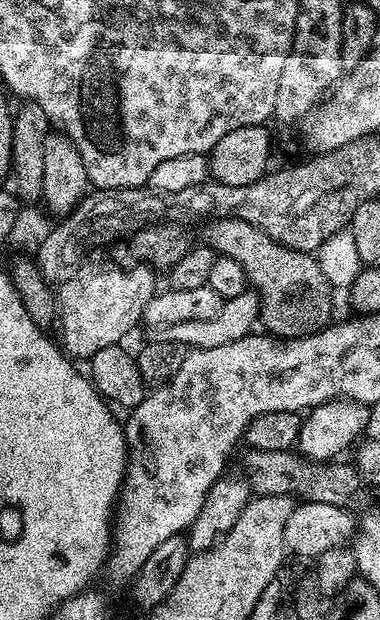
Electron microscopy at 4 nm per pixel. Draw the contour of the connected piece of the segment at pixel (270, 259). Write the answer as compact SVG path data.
M213 220L207 225L203 243L222 256L234 258L238 266L246 274L249 285L260 293L259 323L264 324L263 331L285 341L294 340L302 336L312 336L327 328L332 316L332 296L334 289L326 282L326 274L322 274L319 259L310 252L295 252L276 240L271 240L262 230L250 226L250 222L241 220Z

